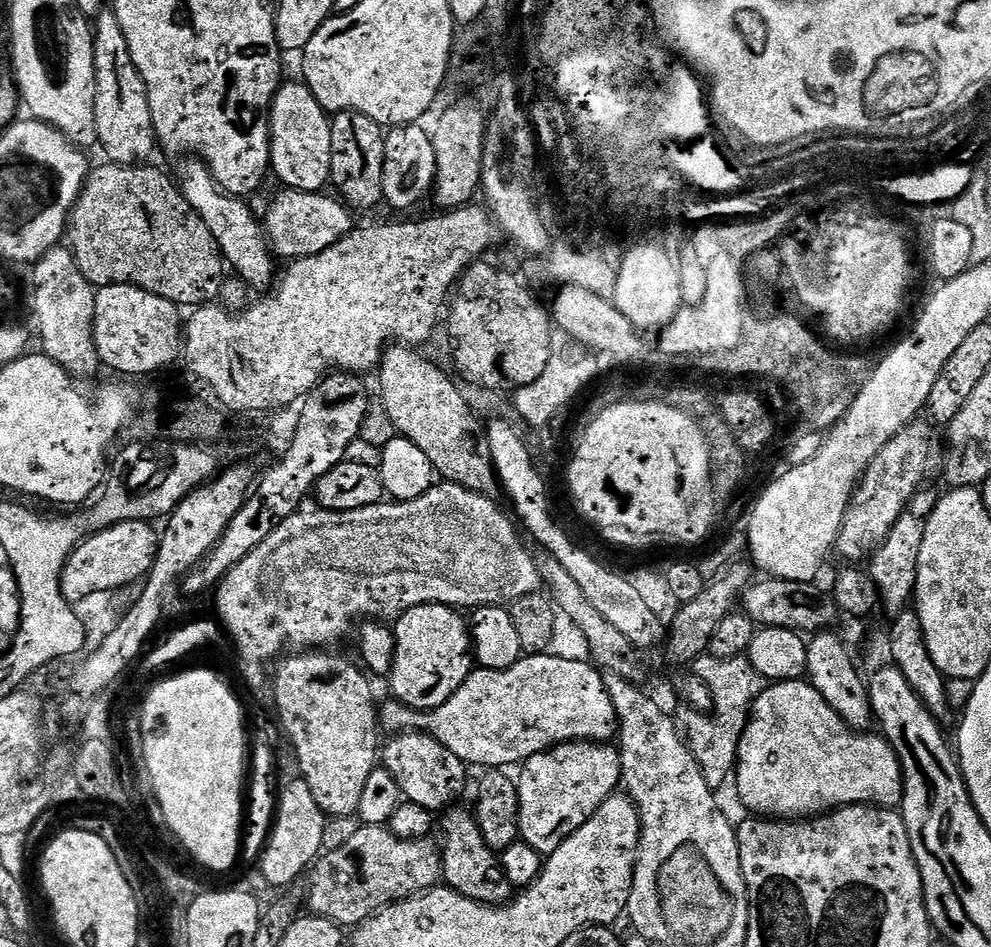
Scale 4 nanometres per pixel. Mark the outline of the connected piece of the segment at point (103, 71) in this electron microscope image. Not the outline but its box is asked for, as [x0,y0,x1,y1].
[94,10,158,165]

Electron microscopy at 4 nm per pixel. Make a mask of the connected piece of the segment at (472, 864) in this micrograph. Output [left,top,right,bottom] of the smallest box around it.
[438,806,514,904]

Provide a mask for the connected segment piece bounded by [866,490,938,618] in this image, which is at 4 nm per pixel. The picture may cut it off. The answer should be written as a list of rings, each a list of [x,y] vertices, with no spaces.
[[[921,490],[916,497],[909,500],[907,508],[894,522],[890,534],[880,547],[872,553],[866,564],[866,571],[876,584],[880,595],[879,607],[884,608],[888,618],[895,618],[902,614],[913,603],[918,582],[918,554],[922,550],[922,538],[926,538],[926,522],[934,510],[938,496],[937,493]]]

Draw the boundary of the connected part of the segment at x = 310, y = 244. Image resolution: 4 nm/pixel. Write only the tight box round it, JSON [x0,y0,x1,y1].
[262,189,356,262]

